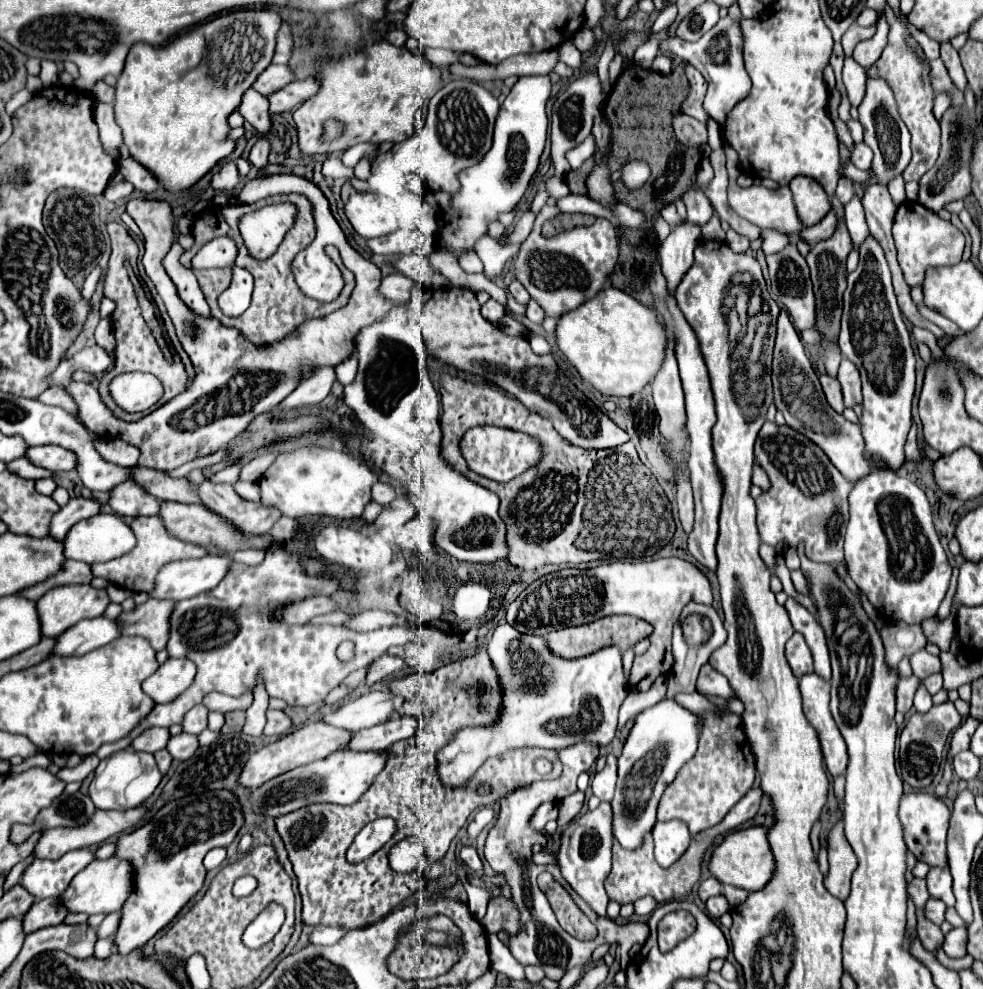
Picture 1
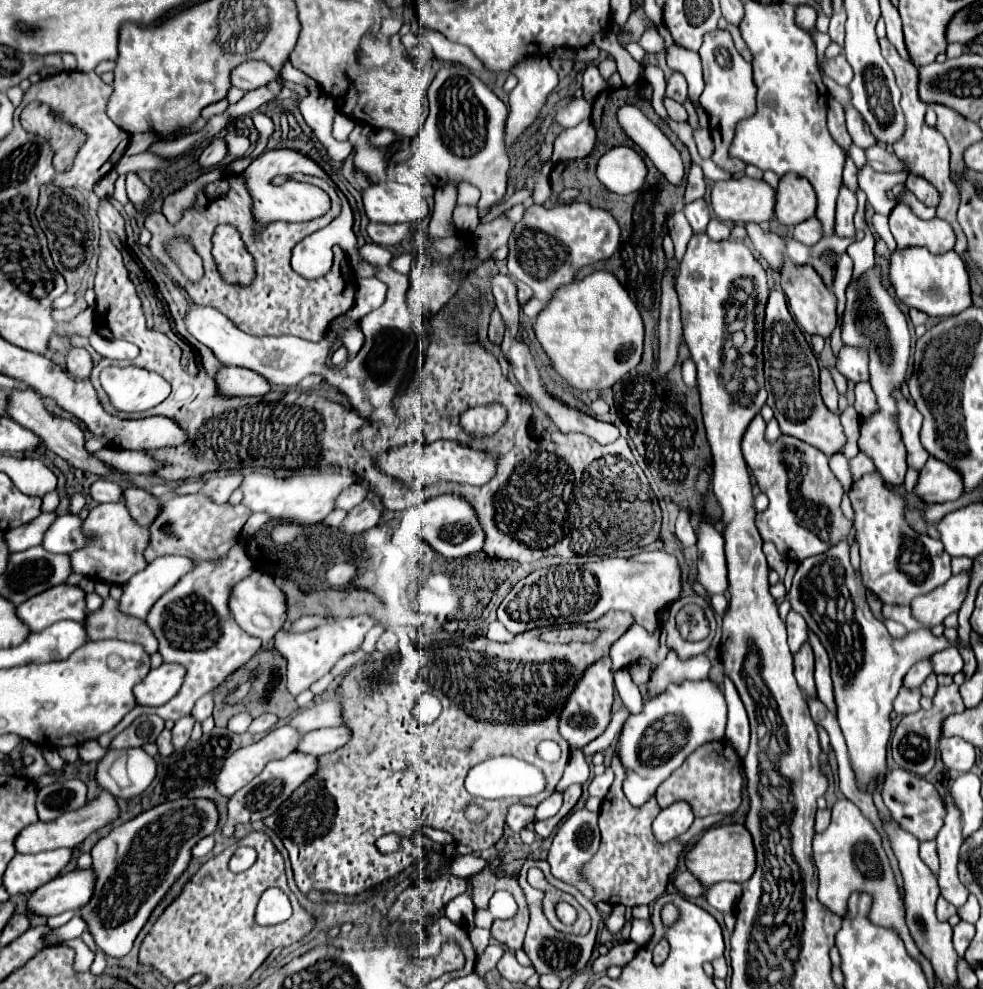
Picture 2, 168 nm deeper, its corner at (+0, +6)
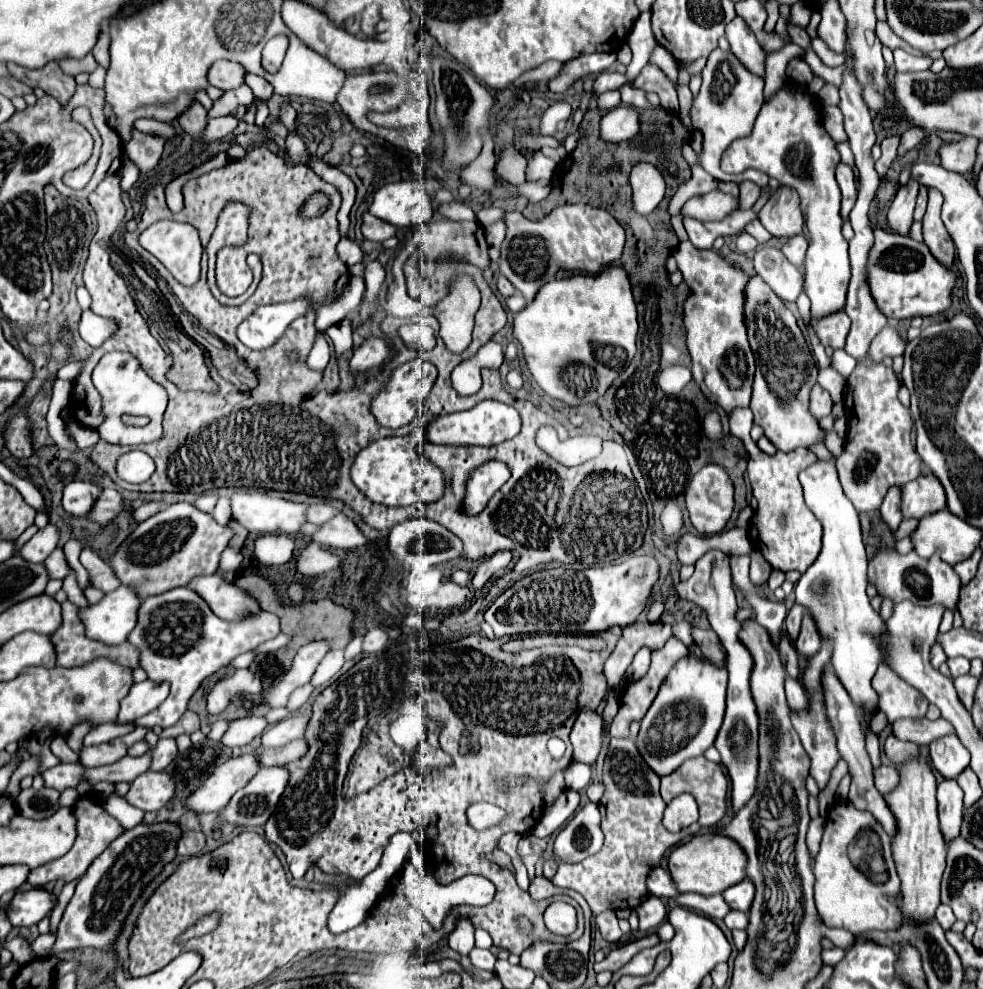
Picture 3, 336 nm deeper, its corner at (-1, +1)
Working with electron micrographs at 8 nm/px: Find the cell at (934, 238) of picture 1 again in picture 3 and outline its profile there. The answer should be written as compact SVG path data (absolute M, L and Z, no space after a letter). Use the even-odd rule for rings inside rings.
M911 177L907 185L901 185L897 191L897 197L887 213L887 221L889 227L893 229L893 233L901 233L901 235L909 235L909 227L913 223L913 209L915 209L915 199L917 199L917 191L919 191L919 183Z

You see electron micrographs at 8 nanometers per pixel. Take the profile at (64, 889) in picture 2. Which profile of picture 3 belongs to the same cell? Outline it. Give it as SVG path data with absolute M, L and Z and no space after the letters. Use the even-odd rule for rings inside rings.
M43 889L19 891L9 901L5 915L13 927L29 927L37 925L45 915L49 915L55 905L57 899L51 895L51 891Z

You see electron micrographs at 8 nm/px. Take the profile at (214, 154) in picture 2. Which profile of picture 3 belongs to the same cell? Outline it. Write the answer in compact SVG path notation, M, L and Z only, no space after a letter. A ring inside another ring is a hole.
M191 101L185 113L179 115L179 125L183 127L183 131L187 131L201 145L205 145L205 141L201 139L201 131L205 129L205 123L207 123L207 111L199 101Z

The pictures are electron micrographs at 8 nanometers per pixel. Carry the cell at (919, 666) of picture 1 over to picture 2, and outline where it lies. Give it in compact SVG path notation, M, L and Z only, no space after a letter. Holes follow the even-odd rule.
M954 648L940 650L940 652L932 654L928 660L930 660L932 670L934 670L936 674L950 674L950 676L958 674L958 672L962 670L962 664L964 664L960 652L954 650Z

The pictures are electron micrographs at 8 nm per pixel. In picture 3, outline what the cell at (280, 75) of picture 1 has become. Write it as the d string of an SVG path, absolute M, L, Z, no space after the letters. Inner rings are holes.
M215 61L207 71L207 81L209 81L209 85L215 85L215 87L227 91L227 89L235 89L235 87L243 85L245 73L247 71L239 63Z

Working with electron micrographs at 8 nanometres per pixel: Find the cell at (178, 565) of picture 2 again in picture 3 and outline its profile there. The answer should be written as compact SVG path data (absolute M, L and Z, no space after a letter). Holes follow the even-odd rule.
M121 585L117 591L105 595L99 603L79 609L85 635L105 645L121 645L137 623L137 607L141 599L133 587Z

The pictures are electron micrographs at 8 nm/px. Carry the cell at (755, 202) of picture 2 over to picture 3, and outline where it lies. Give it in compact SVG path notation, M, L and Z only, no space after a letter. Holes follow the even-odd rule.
M715 189L705 195L697 195L685 201L681 207L683 217L693 217L699 221L717 221L729 215L729 211L739 207L739 199Z

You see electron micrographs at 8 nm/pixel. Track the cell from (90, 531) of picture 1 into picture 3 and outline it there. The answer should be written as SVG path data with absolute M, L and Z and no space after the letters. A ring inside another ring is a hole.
M47 525L45 529L37 531L19 551L19 555L29 563L43 563L49 553L55 549L59 541L59 529L55 525Z

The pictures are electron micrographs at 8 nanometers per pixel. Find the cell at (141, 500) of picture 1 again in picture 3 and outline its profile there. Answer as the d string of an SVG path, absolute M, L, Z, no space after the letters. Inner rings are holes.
M71 481L63 489L63 507L69 515L83 517L91 511L97 495L101 493L101 487L87 481Z

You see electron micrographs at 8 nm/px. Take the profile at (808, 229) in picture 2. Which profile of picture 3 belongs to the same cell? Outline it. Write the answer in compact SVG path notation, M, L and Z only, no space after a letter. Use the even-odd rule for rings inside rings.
M795 235L791 237L783 247L781 247L781 253L795 265L795 267L801 267L803 265L803 259L805 259L805 237L803 235Z

